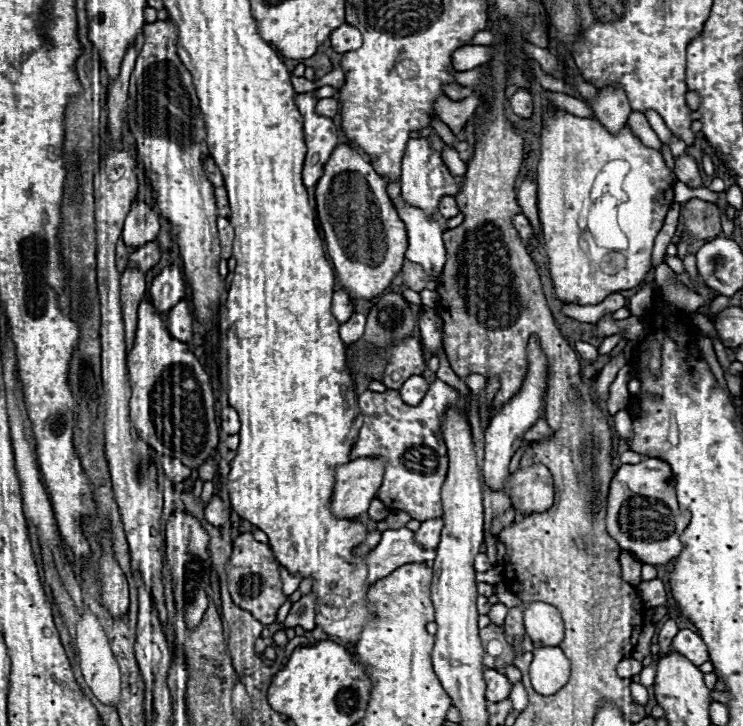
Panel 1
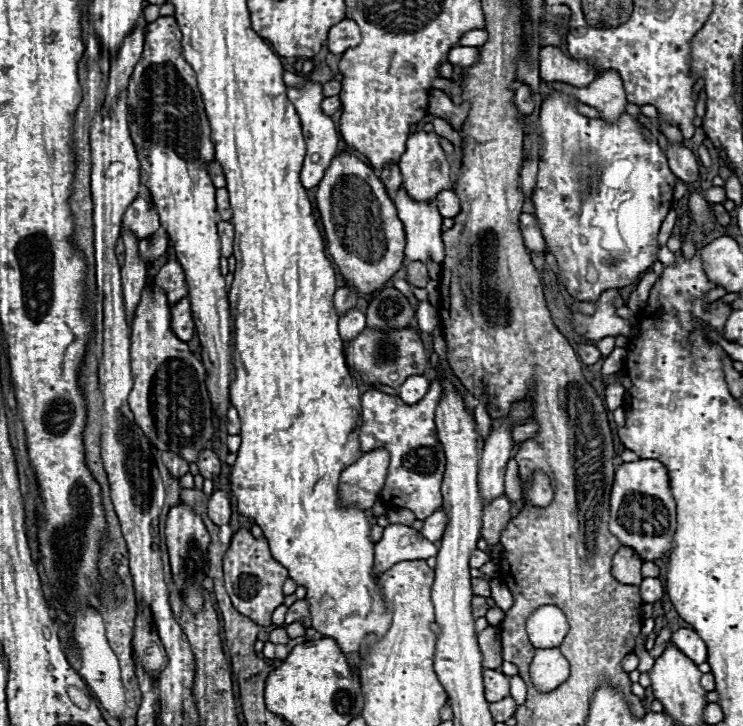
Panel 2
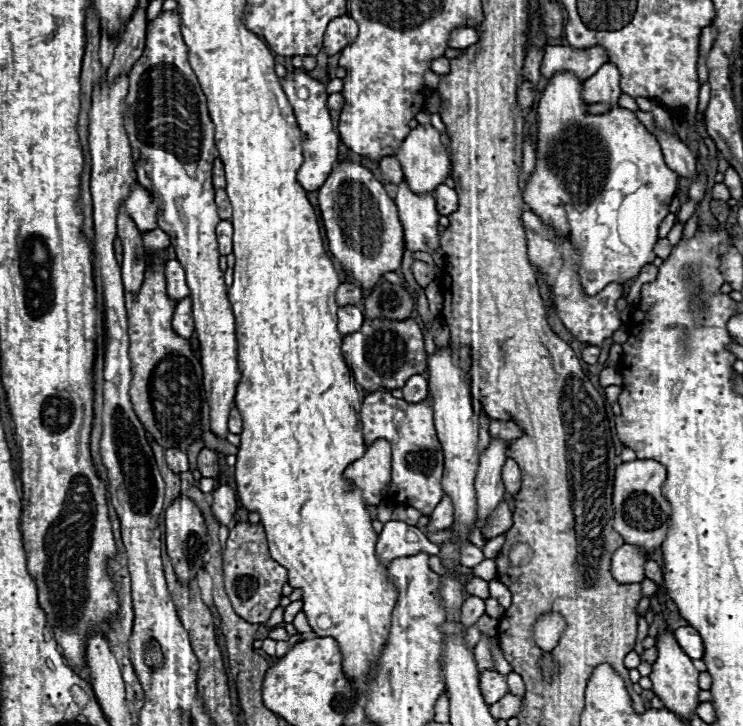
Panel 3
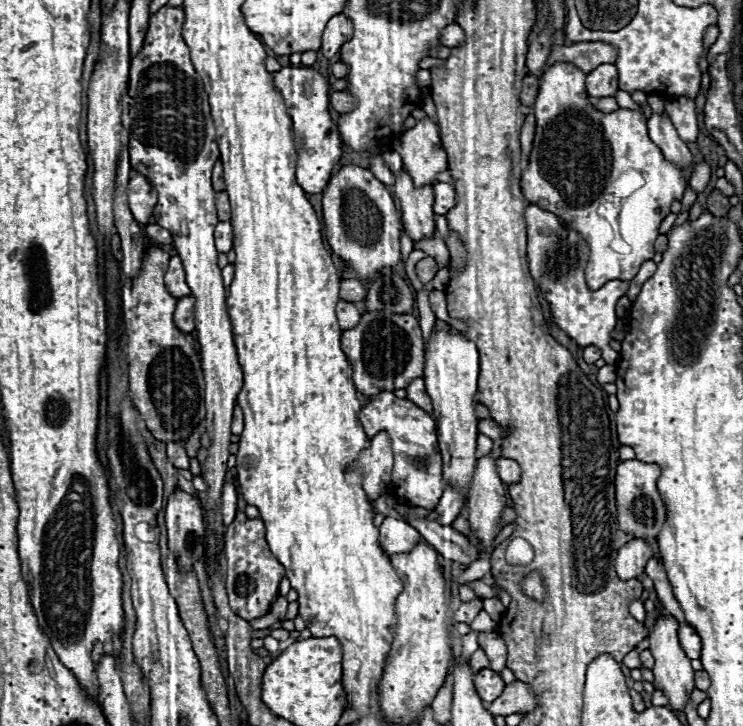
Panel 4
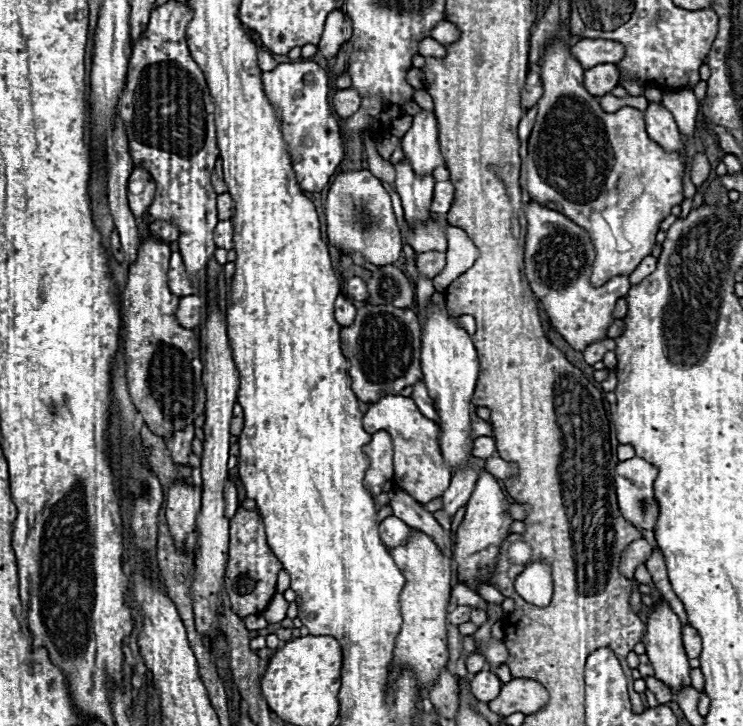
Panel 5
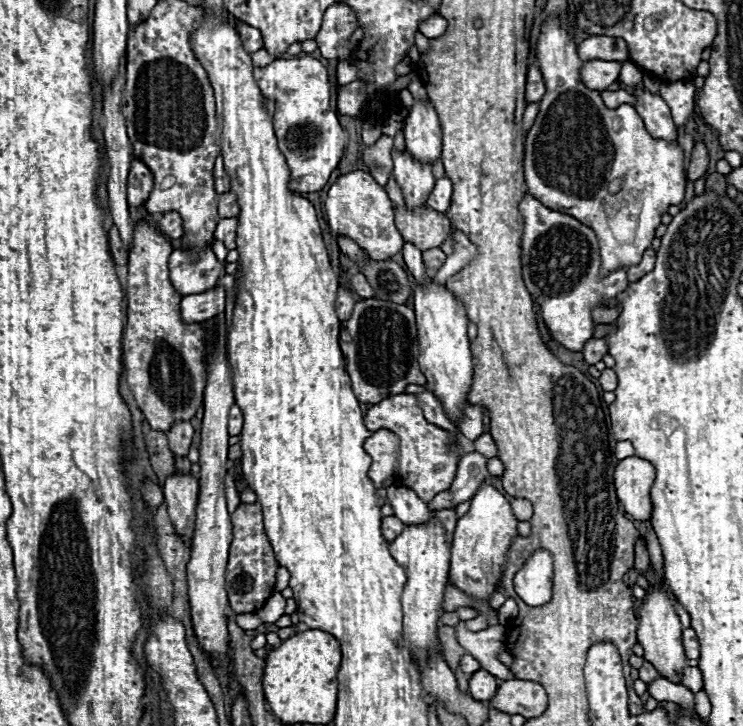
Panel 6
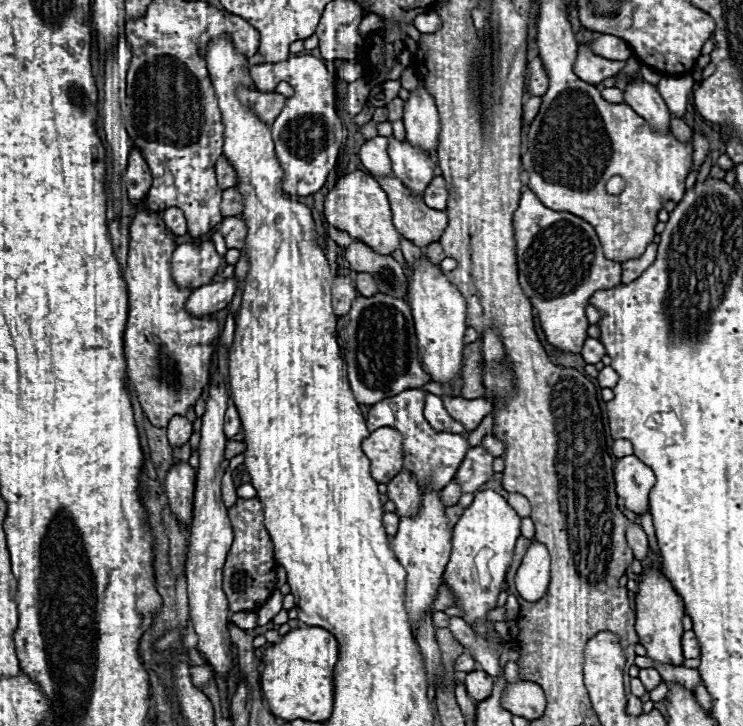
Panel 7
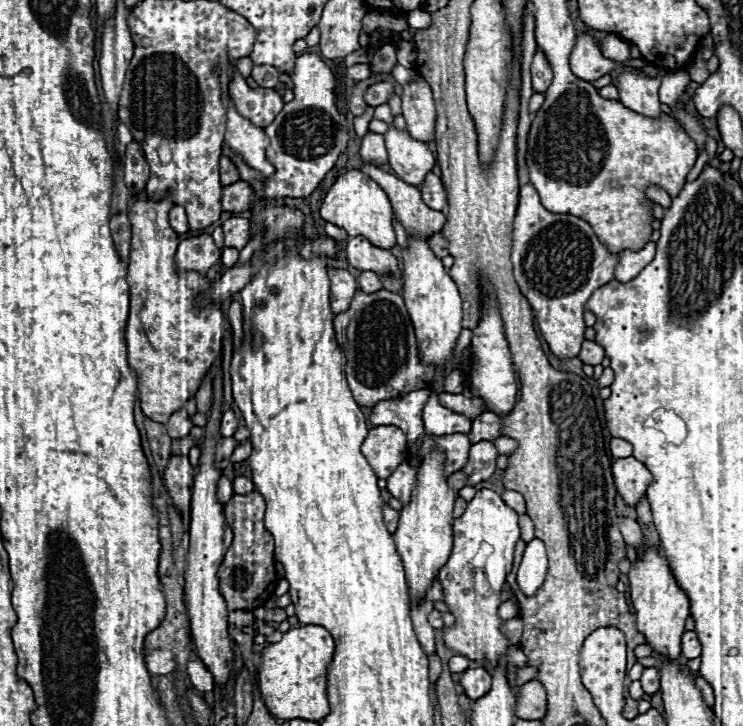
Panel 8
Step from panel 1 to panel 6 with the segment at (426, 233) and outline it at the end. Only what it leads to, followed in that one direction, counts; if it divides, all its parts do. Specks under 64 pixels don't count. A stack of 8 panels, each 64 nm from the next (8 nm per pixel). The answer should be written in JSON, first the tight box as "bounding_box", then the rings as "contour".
{"bounding_box":[392,150,434,210],"contour":[[[392,150],[394,158],[394,178],[402,190],[404,202],[410,210],[426,206],[426,200],[434,188],[434,176],[430,166],[416,164],[408,152],[396,152]]]}

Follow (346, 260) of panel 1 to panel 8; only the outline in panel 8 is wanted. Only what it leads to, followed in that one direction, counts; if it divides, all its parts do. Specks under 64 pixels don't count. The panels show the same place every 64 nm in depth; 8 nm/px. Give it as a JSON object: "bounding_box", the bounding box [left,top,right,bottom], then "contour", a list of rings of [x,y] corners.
{"bounding_box":[320,170,396,250],"contour":[[[350,170],[336,180],[322,202],[320,216],[338,228],[344,228],[348,236],[364,236],[378,248],[390,250],[392,246],[396,246],[396,234],[392,228],[392,206],[388,202],[388,196],[370,176],[362,174],[360,170]]]}

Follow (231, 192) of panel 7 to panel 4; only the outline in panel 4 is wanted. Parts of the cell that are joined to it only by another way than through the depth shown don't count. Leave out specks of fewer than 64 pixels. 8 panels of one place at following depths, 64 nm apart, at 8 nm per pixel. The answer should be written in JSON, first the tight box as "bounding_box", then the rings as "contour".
{"bounding_box":[216,192,230,220],"contour":[[[216,192],[216,208],[218,208],[220,220],[230,220],[230,202],[226,192]]]}

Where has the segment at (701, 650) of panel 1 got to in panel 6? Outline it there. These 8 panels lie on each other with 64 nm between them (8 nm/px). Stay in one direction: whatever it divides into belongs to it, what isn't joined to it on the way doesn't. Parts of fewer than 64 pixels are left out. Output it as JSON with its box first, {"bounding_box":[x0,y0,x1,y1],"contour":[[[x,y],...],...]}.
{"bounding_box":[684,628,700,660],"contour":[[[692,628],[684,630],[684,650],[686,650],[688,658],[692,658],[692,660],[700,658],[700,644],[698,644],[696,632]]]}

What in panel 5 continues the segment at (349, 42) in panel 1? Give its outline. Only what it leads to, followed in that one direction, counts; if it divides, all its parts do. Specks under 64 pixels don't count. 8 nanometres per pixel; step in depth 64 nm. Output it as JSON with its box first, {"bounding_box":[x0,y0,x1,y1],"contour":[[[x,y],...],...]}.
{"bounding_box":[318,10,352,58],"contour":[[[342,10],[330,12],[326,18],[324,34],[320,38],[318,50],[324,54],[324,58],[334,58],[344,42],[352,38],[352,20],[344,16]]]}

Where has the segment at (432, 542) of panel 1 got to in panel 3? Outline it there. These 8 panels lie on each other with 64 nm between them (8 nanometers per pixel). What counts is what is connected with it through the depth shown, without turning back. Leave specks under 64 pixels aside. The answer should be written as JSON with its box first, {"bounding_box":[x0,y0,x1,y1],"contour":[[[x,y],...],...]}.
{"bounding_box":[428,496,452,532],"contour":[[[444,496],[440,500],[440,504],[434,508],[434,512],[430,514],[430,522],[428,522],[428,532],[440,532],[450,528],[452,524],[452,502],[448,500],[448,496]]]}

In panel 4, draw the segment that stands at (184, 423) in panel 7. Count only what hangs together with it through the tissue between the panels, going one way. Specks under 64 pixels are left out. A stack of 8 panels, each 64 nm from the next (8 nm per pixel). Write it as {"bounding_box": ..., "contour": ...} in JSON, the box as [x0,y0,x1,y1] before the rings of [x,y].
{"bounding_box":[166,442,188,470],"contour":[[[184,442],[168,444],[166,454],[168,454],[168,460],[174,464],[174,468],[188,470],[188,456],[186,456],[186,450],[184,450]]]}

